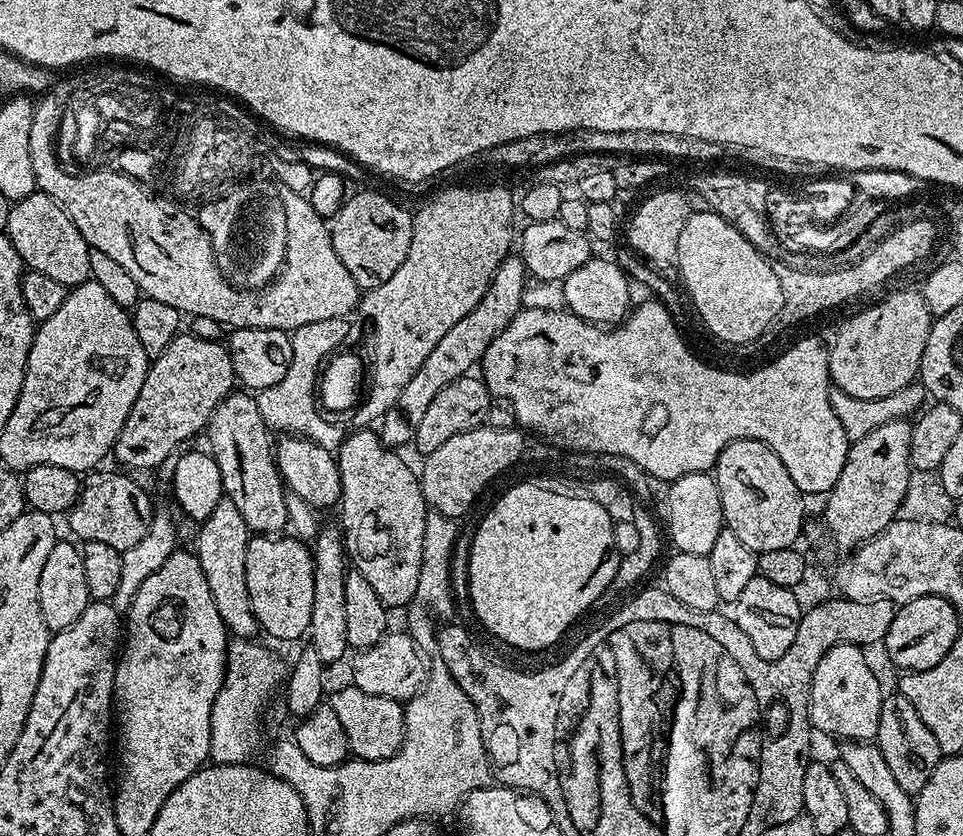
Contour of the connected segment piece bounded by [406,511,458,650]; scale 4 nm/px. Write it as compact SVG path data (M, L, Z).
M429 511L426 518L426 534L422 538L422 570L418 570L418 590L408 612L407 631L421 650L435 645L437 625L432 625L431 616L448 616L452 612L454 595L451 578L452 552L458 535L457 521L441 512Z

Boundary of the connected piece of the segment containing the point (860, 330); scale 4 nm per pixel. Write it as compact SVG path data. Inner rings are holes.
M896 292L861 312L856 312L836 332L828 348L828 378L831 387L850 394L850 398L877 400L908 387L919 377L922 350L926 350L926 338L933 322L932 311L926 306L923 295L916 292Z

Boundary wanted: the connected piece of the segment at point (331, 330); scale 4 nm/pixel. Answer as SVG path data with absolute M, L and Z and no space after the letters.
M345 317L326 318L322 322L310 322L310 326L302 326L291 333L292 361L284 372L284 377L277 384L269 383L259 389L256 405L262 418L268 423L273 433L289 436L303 436L313 440L318 446L339 449L346 435L345 429L331 424L329 417L322 411L318 403L317 385L322 365L341 347L340 343L348 336L349 321Z

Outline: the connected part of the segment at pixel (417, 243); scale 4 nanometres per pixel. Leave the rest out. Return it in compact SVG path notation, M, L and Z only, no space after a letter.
M464 184L461 188L444 188L433 200L428 200L420 209L415 209L412 218L410 254L406 262L394 270L393 276L382 286L369 288L361 295L354 313L354 324L364 328L368 337L364 344L368 347L367 363L370 365L370 379L366 384L366 395L351 413L353 429L359 430L384 419L385 414L398 402L402 390L414 378L418 366L426 362L426 357L450 330L450 326L462 322L486 294L490 282L501 262L514 248L512 227L518 219L518 208L512 196L500 184Z

